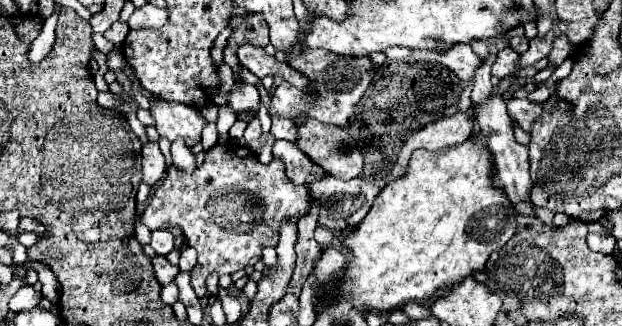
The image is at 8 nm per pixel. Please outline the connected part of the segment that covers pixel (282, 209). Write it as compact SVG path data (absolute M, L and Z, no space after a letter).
M224 143L208 149L204 163L192 173L170 167L162 185L148 199L140 221L150 231L164 229L168 223L182 229L186 245L198 251L198 263L190 275L196 297L202 299L208 293L204 281L210 271L232 275L246 265L256 265L262 259L264 247L276 247L280 223L284 219L298 223L308 211L306 187L294 185L286 177L282 161L272 159L268 165L262 165L250 149L238 143Z

